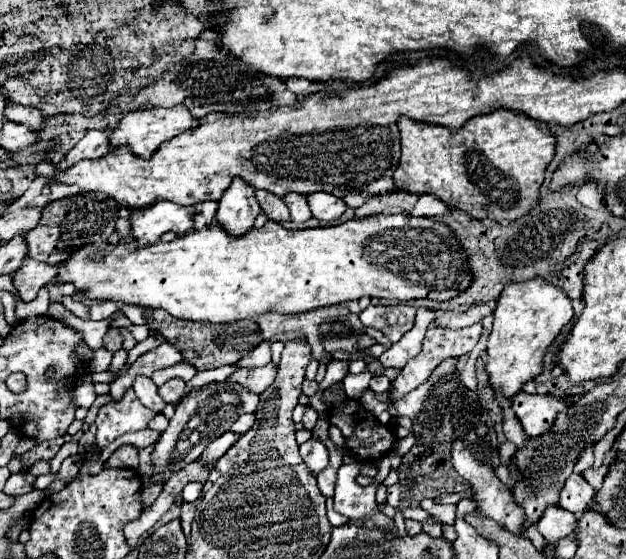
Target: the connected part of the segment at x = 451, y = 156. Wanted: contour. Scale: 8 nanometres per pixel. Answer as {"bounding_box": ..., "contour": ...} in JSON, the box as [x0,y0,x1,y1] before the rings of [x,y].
{"bounding_box":[395,110,555,222],"contour":[[[493,110],[485,116],[475,116],[459,130],[425,124],[407,116],[401,116],[397,126],[401,132],[401,160],[395,170],[395,188],[413,194],[435,194],[447,206],[463,210],[479,220],[491,218],[495,222],[511,222],[535,206],[545,168],[555,154],[555,136],[551,136],[549,126],[513,110]]]}

